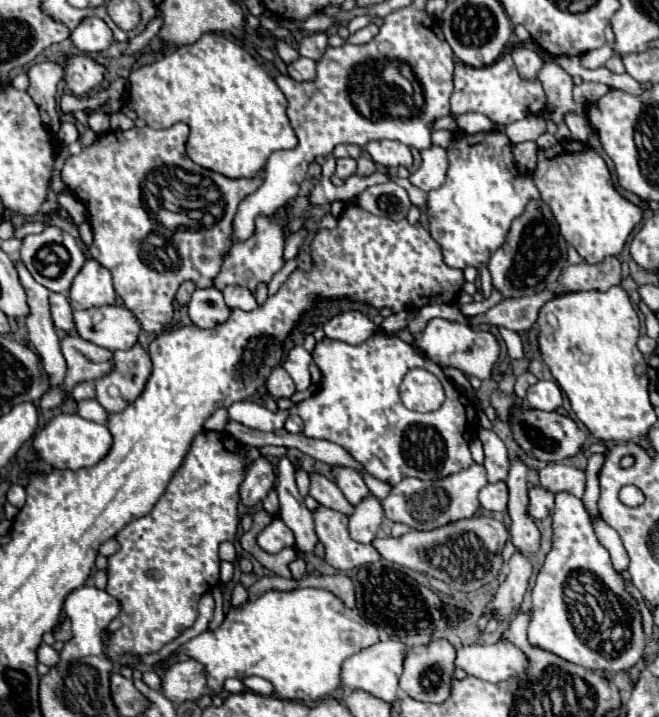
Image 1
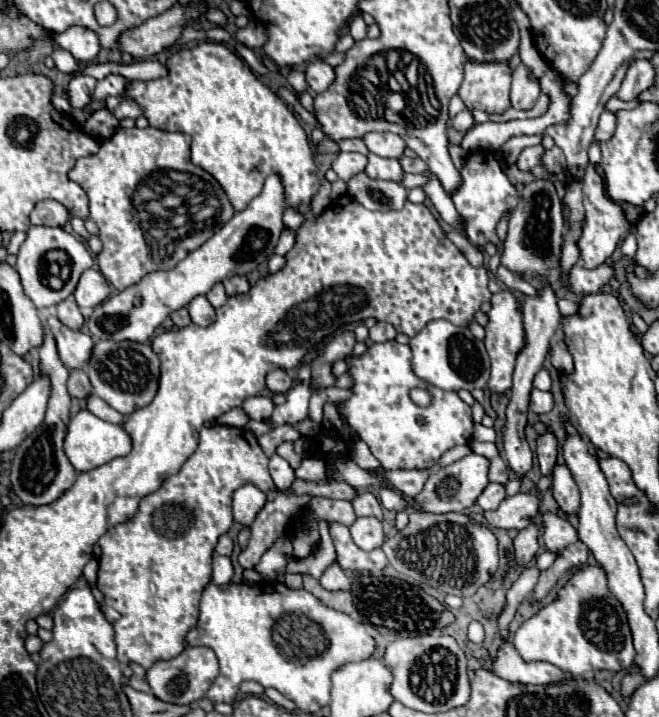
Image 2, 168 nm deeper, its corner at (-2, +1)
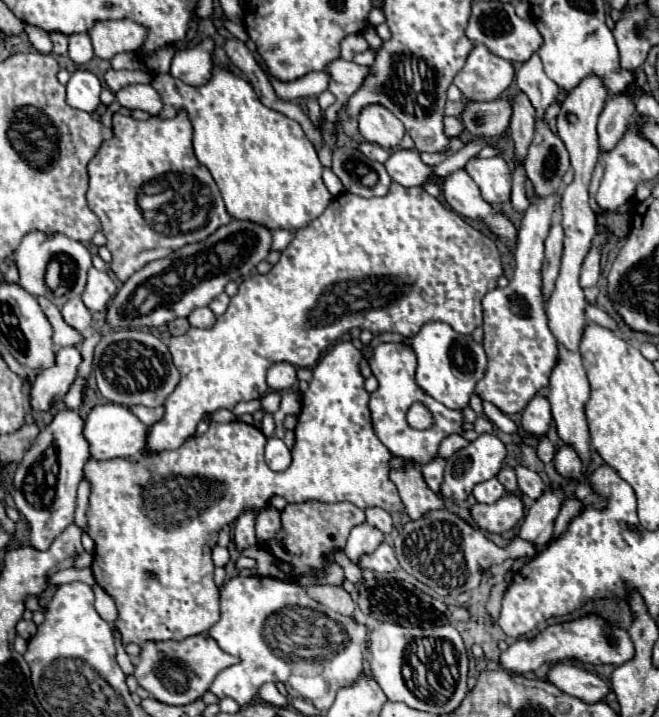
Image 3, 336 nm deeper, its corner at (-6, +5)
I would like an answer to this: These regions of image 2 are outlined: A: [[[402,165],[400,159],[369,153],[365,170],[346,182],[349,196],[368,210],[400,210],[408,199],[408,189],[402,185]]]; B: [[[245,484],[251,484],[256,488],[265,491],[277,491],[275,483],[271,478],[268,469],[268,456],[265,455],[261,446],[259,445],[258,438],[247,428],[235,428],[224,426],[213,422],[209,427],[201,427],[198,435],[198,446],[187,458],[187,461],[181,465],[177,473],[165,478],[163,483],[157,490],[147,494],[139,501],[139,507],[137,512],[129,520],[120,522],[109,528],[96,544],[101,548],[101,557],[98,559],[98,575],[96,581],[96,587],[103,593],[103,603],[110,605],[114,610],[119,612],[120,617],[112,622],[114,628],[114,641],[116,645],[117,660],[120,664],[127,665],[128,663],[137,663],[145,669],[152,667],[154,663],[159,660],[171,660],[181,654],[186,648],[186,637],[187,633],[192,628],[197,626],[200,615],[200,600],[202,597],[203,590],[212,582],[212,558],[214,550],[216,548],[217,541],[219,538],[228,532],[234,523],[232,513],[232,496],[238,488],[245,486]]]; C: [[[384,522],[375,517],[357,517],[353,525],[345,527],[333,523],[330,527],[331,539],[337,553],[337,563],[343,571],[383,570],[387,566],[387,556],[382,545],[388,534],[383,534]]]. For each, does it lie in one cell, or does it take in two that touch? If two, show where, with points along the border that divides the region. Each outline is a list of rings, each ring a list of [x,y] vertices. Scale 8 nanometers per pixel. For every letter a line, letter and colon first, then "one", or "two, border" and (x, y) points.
A: two, border (364, 170), (367, 175), (373, 178), (388, 179), (401, 184)
B: one
C: two, border (348, 527), (350, 538), (362, 549), (370, 550), (375, 547), (381, 547)

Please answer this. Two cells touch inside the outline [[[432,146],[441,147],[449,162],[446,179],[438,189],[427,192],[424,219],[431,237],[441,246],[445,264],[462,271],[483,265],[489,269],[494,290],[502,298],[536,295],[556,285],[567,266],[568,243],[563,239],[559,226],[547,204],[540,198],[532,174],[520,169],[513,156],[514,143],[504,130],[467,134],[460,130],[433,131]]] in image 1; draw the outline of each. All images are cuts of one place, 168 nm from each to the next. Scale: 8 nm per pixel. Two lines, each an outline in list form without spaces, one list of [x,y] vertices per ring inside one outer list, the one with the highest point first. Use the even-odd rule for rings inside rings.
[[[460,130],[433,131],[431,134],[432,146],[441,147],[449,162],[446,179],[438,189],[427,192],[426,208],[423,210],[424,219],[429,219],[426,227],[431,237],[441,246],[445,264],[453,269],[462,271],[471,267],[477,270],[489,262],[495,250],[507,242],[508,230],[515,218],[527,210],[532,200],[540,198],[532,174],[520,169],[513,156],[514,143],[509,140],[504,130],[467,134]]]
[[[541,198],[530,201],[527,210],[511,224],[505,245],[499,246],[486,264],[494,290],[502,298],[518,298],[536,295],[555,286],[567,266],[567,248],[568,243],[547,204]]]

